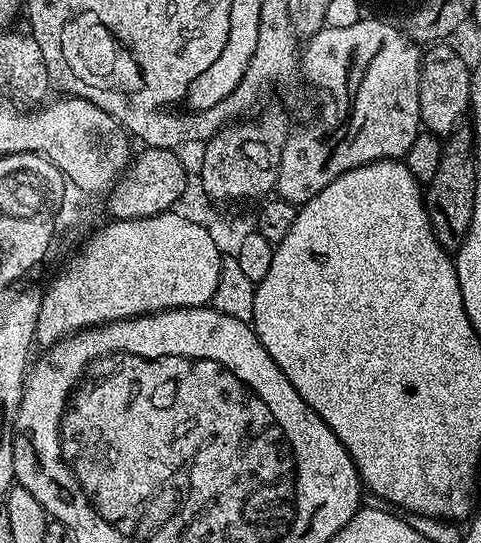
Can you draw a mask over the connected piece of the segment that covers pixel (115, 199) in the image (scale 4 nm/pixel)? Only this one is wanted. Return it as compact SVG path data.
M145 146L142 151L141 155L139 152L129 162L128 168L107 196L113 220L154 217L161 215L163 211L171 211L188 187L188 171L184 168L183 161L176 156L179 154L175 150Z

